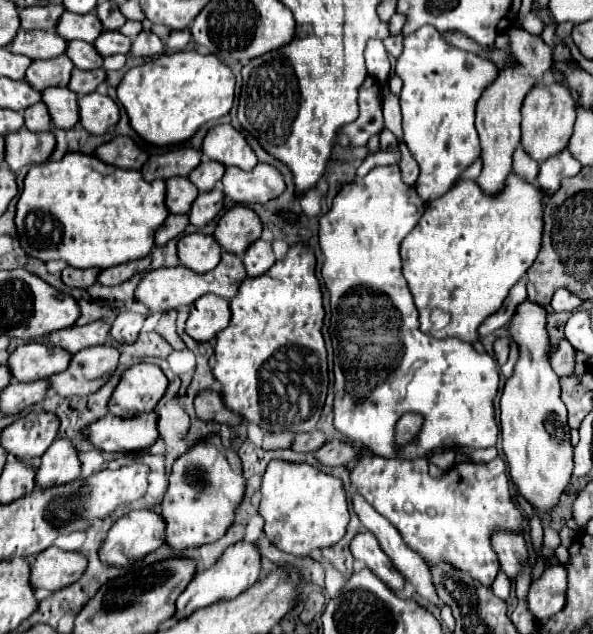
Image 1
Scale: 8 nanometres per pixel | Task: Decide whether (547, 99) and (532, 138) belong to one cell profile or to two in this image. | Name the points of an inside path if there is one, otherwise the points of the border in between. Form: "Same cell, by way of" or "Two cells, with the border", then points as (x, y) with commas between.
Same cell, by way of (538, 122)

